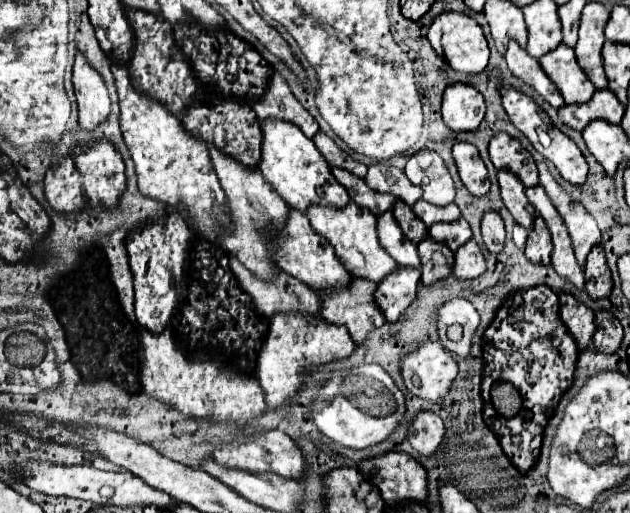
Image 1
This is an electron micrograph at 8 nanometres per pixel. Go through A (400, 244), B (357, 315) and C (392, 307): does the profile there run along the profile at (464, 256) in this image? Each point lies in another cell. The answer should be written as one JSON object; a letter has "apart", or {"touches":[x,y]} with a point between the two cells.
{"A":"apart","B":"apart","C":"apart"}

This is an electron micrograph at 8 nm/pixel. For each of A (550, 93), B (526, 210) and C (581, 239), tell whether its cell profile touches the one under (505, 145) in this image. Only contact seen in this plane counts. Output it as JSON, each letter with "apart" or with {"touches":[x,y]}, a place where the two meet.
{"A":"apart","B":{"touches":[514,174]},"C":{"touches":[538,173]}}

